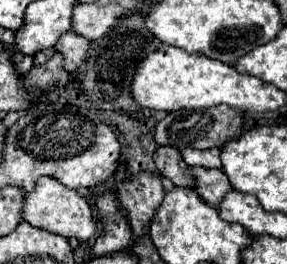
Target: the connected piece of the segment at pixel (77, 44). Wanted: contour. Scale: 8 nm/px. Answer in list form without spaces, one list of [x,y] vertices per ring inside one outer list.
[[[67,32],[59,38],[59,42],[55,44],[55,48],[65,56],[65,68],[69,72],[75,72],[81,64],[85,64],[87,60],[87,52],[91,48],[91,40],[81,38],[79,34]]]

